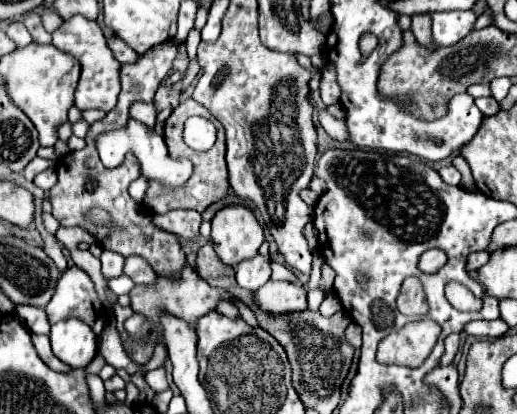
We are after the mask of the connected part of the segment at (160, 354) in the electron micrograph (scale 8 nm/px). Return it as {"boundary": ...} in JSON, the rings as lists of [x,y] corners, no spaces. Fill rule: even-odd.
{"boundary":[[[157,344],[154,347],[154,352],[152,358],[143,366],[143,370],[139,372],[140,374],[145,375],[147,372],[161,367],[167,358],[167,350],[161,344]]]}

